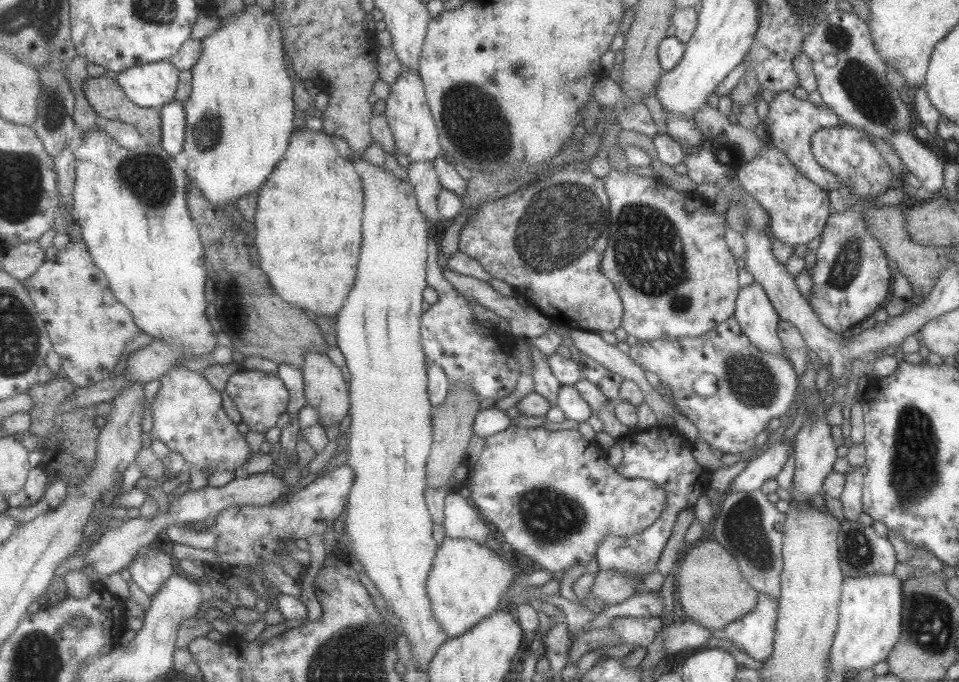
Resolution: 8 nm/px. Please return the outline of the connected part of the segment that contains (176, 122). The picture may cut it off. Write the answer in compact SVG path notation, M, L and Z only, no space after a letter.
M175 99L159 110L162 114L162 146L171 157L175 157L181 153L185 136L182 101Z

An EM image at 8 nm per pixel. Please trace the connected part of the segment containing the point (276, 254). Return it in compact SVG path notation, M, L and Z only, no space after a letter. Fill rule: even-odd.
M307 128L295 129L290 134L286 152L279 160L271 174L265 179L265 182L259 188L256 196L255 212L253 215L254 222L254 245L259 255L258 267L267 274L268 281L273 287L273 290L285 301L295 306L302 308L309 316L318 317L335 317L347 292L351 290L354 283L354 276L356 273L356 266L358 263L360 253L361 236L361 217L363 206L363 193L360 178L354 169L354 164L345 158L339 156L337 149L331 143L329 135L321 131L312 131Z

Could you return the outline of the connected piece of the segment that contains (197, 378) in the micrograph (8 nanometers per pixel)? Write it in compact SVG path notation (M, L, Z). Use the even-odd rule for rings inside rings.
M183 366L165 372L163 379L159 379L161 387L151 404L151 416L154 421L152 439L161 440L170 452L179 453L184 469L190 469L189 464L196 469L204 471L211 469L212 464L217 464L219 470L232 470L244 463L252 454L246 446L243 435L237 432L237 425L233 424L221 407L221 394L209 385L204 376L196 371L187 370Z

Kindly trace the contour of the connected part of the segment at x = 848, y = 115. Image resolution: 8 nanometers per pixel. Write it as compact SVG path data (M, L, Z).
M837 10L827 15L827 18L815 22L815 25L811 25L811 32L804 36L801 51L811 59L816 91L820 94L822 104L832 110L843 124L885 141L896 130L912 130L912 112L901 102L898 92L888 85L886 64L875 48L867 23L861 21L854 13Z

